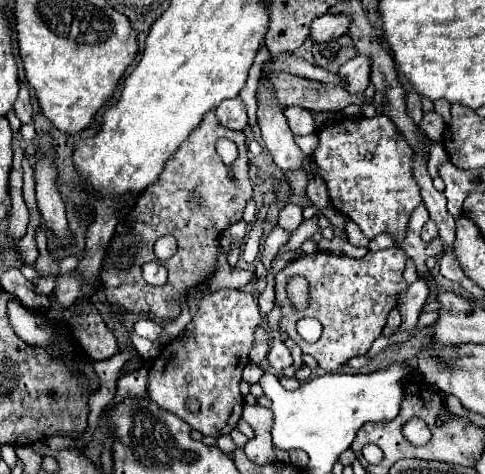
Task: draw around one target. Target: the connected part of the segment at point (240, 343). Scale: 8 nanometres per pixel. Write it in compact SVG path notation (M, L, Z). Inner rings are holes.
M220 290L200 300L194 324L194 338L176 338L168 342L162 354L152 362L148 396L160 408L178 414L202 434L230 434L242 416L244 402L238 384L242 380L244 366L250 362L248 352L254 342L254 330L262 324L260 308L252 294L240 290ZM188 398L198 400L198 412L190 412L186 408Z

